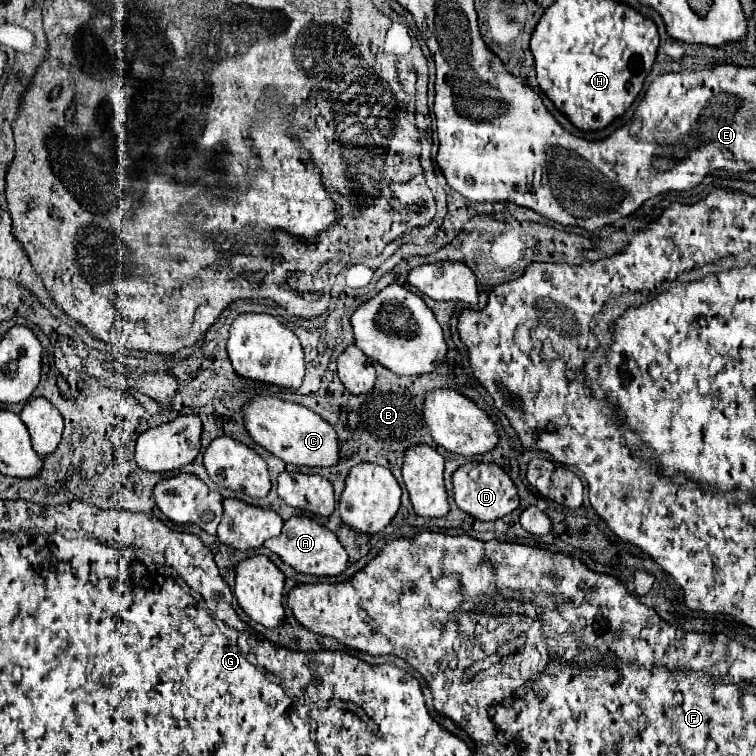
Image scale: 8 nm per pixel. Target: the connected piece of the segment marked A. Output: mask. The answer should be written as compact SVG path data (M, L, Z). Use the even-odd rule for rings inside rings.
M290 517L284 527L282 533L278 537L272 537L264 543L272 553L276 553L286 565L294 567L298 573L306 573L306 575L316 575L316 577L336 577L340 573L346 571L348 567L348 553L344 551L344 547L340 545L338 537L322 527L320 523L316 523L310 517Z

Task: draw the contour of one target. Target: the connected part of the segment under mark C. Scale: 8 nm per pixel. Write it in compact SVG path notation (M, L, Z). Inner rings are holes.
M256 397L244 407L246 429L252 439L272 455L290 465L332 467L340 461L340 441L336 431L318 413L278 397Z

